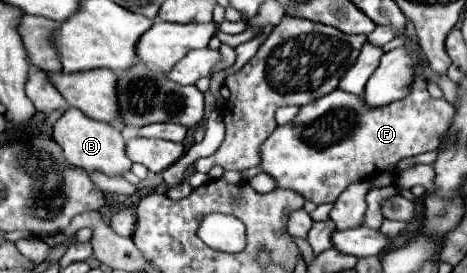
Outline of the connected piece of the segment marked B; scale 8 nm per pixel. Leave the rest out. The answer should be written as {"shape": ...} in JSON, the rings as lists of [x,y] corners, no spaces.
{"shape":[[[68,108],[58,122],[54,124],[54,140],[62,146],[64,156],[68,158],[68,162],[72,166],[84,168],[86,172],[94,172],[100,170],[108,176],[122,176],[124,172],[130,170],[132,162],[126,156],[126,142],[120,134],[120,128],[106,124],[106,122],[98,122],[88,118],[84,112],[80,112],[78,108]]]}

